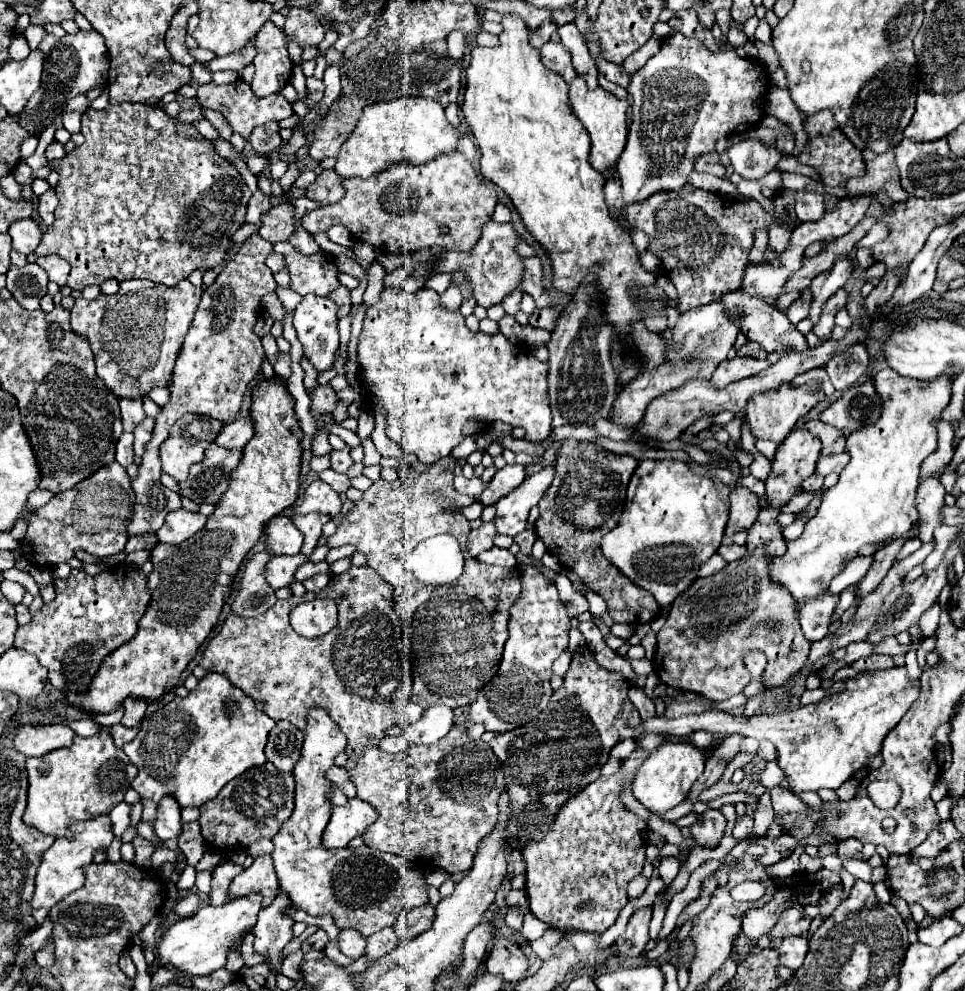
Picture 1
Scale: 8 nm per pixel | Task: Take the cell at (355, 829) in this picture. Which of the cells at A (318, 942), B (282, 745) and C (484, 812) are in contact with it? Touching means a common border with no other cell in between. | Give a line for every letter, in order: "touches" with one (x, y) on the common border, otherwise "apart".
A: apart
B: apart
C: touches (372, 806)

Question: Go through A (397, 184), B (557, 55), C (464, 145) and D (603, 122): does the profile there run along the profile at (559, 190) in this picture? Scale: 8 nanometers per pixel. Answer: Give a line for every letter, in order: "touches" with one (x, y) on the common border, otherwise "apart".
A: touches (478, 170)
B: touches (550, 69)
C: touches (478, 153)
D: touches (583, 129)

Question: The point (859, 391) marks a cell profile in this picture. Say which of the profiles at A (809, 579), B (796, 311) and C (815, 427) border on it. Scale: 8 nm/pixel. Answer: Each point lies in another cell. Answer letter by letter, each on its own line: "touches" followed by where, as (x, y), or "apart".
A: touches (881, 409)
B: apart
C: touches (833, 426)

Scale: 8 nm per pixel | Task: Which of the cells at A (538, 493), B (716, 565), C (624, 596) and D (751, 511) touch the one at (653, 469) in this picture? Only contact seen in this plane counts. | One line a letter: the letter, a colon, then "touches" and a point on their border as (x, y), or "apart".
A: apart
B: touches (705, 562)
C: touches (613, 562)
D: touches (727, 520)

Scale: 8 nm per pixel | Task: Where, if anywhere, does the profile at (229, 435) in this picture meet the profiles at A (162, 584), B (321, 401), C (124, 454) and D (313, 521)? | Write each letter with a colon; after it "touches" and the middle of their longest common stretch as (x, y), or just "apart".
A: touches (254, 432)
B: apart
C: apart
D: apart

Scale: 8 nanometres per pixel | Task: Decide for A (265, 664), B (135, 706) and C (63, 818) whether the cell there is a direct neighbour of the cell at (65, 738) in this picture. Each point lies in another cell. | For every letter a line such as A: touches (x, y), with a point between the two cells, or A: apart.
A: apart
B: apart
C: touches (52, 750)

